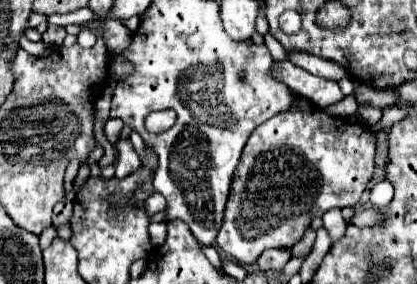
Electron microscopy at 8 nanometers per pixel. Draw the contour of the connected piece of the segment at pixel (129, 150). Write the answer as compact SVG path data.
M119 140L117 150L119 150L119 162L115 168L115 176L121 180L121 178L127 178L131 172L135 172L141 166L141 160L129 140Z

